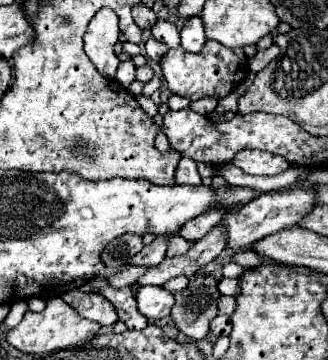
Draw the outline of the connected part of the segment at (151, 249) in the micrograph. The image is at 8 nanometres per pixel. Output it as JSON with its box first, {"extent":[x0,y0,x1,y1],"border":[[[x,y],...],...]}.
{"extent":[132,235,172,267],"border":[[[158,235],[150,245],[146,245],[136,257],[132,257],[132,265],[146,265],[146,267],[154,267],[158,265],[168,249],[168,241],[172,235]]]}

